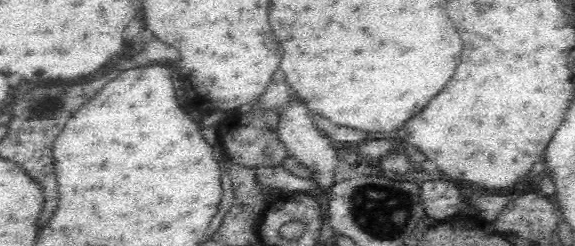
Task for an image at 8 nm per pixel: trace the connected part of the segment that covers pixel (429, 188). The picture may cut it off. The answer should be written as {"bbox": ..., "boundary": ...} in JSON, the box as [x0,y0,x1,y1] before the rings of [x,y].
{"bbox":[419,179,464,221],"boundary":[[[440,179],[424,181],[419,186],[419,197],[424,217],[440,221],[458,215],[457,210],[461,207],[464,193],[450,180]]]}

